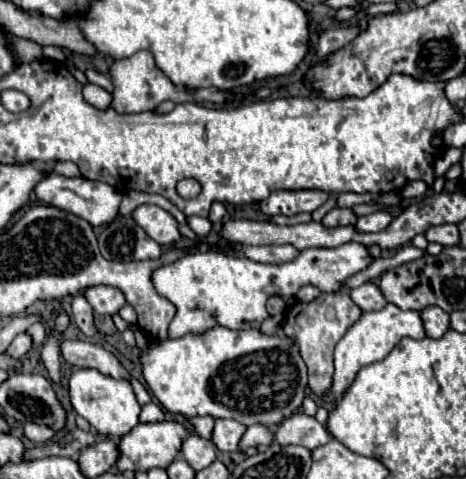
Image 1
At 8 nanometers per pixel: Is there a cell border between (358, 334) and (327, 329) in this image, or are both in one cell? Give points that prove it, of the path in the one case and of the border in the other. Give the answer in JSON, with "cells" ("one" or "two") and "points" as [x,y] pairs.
{"cells":"two","points":[[318,398],[331,386],[334,373],[335,345],[347,333],[348,328],[352,327],[352,324],[355,324],[356,320],[360,319],[364,312]]}

